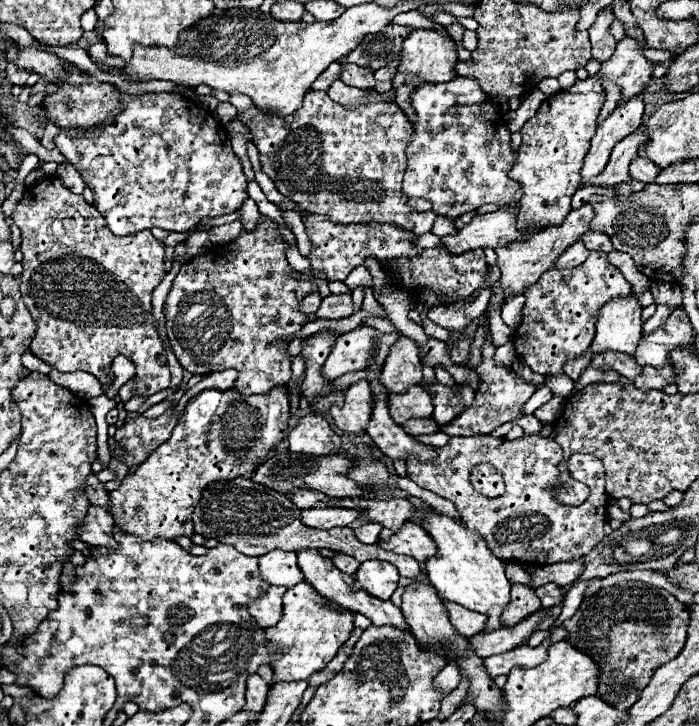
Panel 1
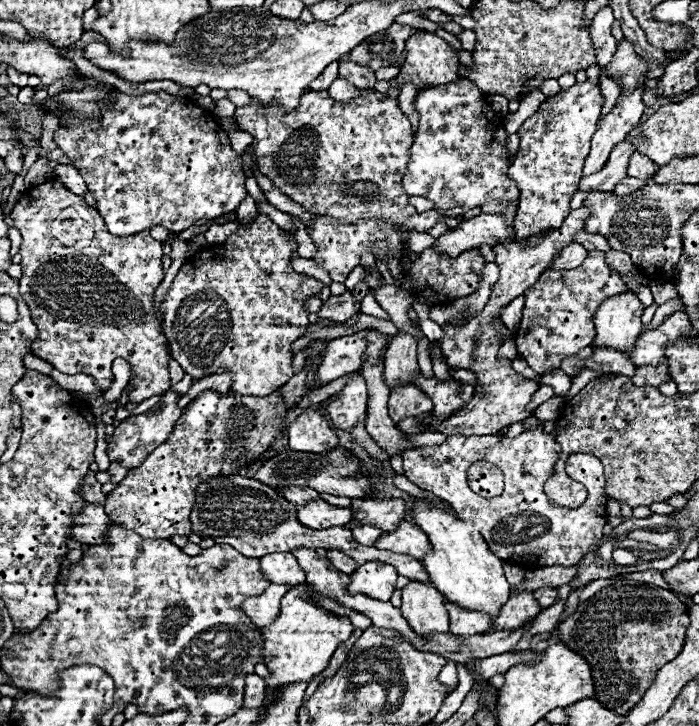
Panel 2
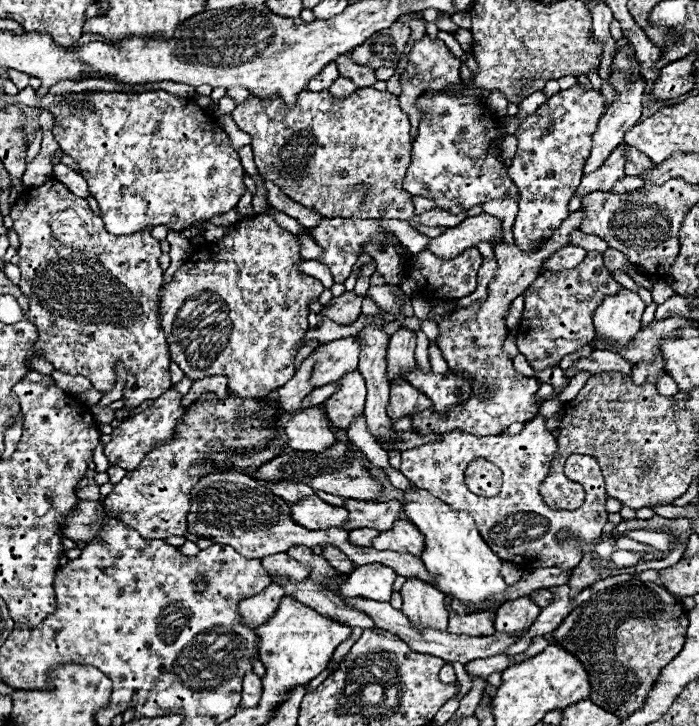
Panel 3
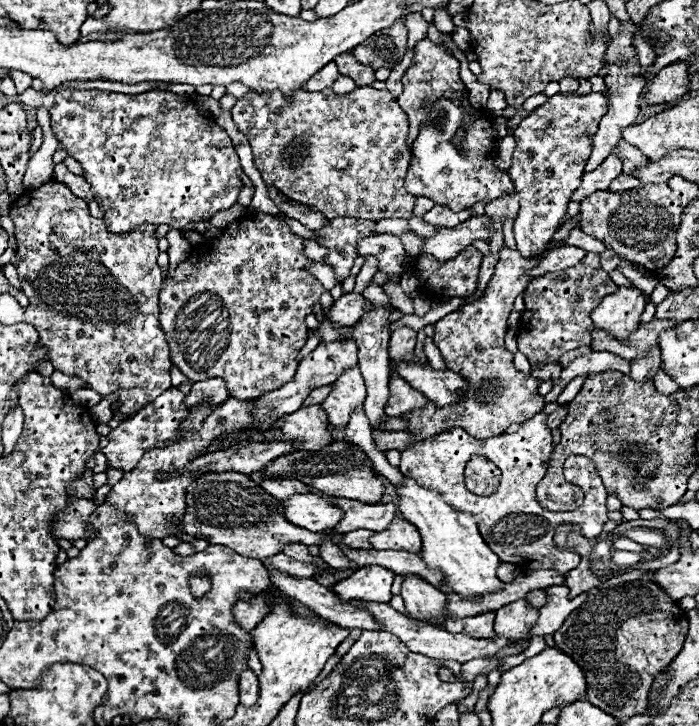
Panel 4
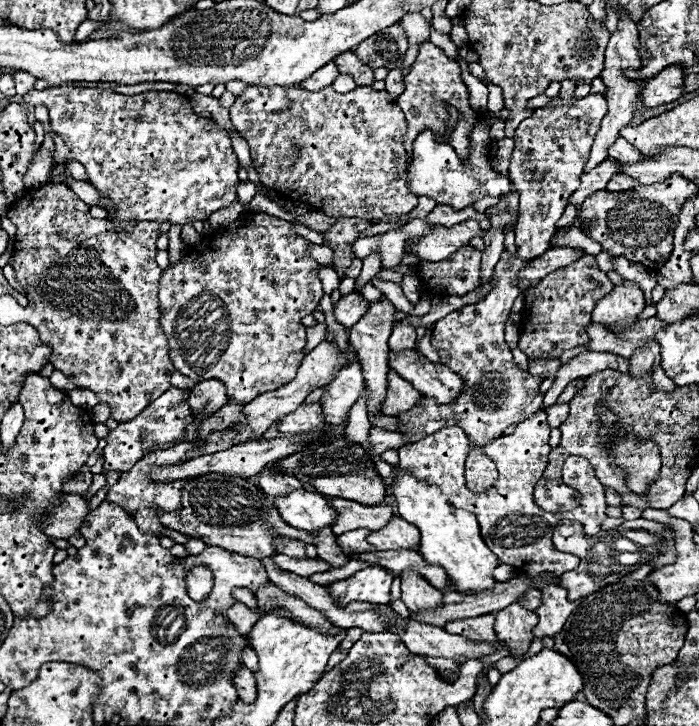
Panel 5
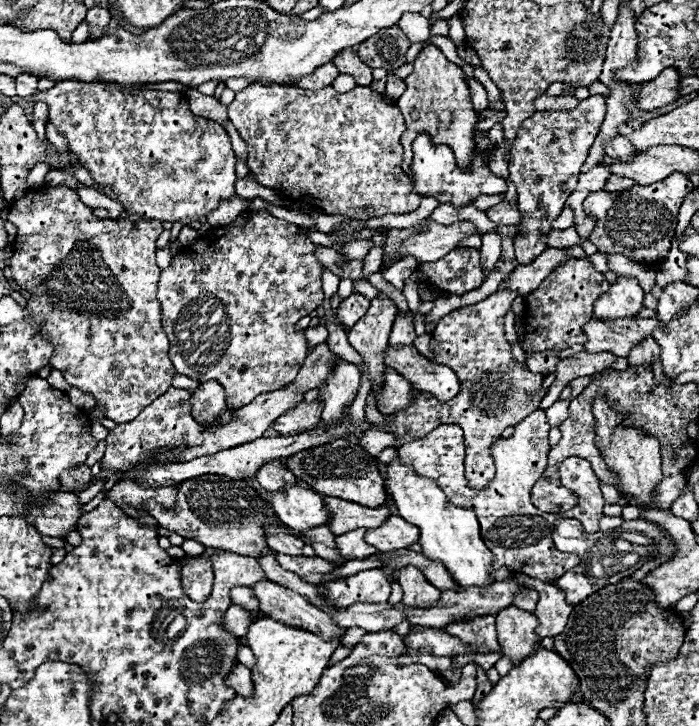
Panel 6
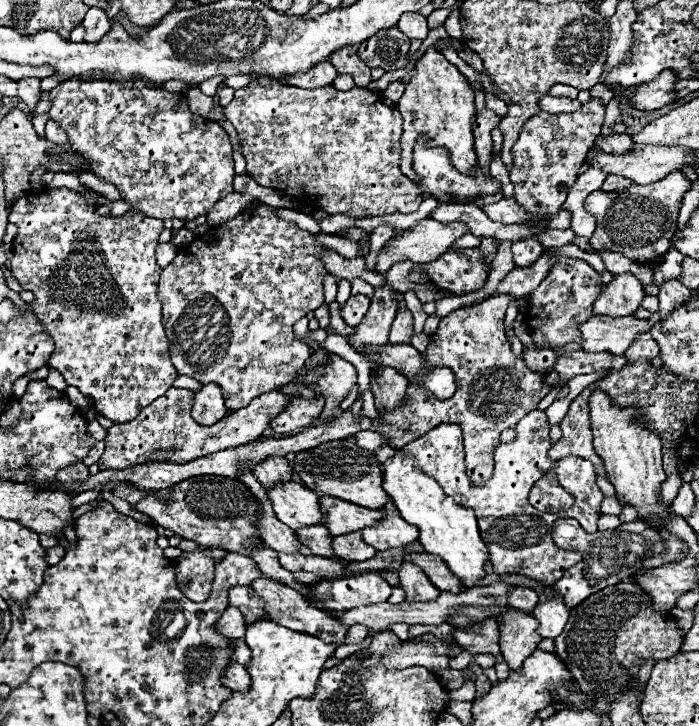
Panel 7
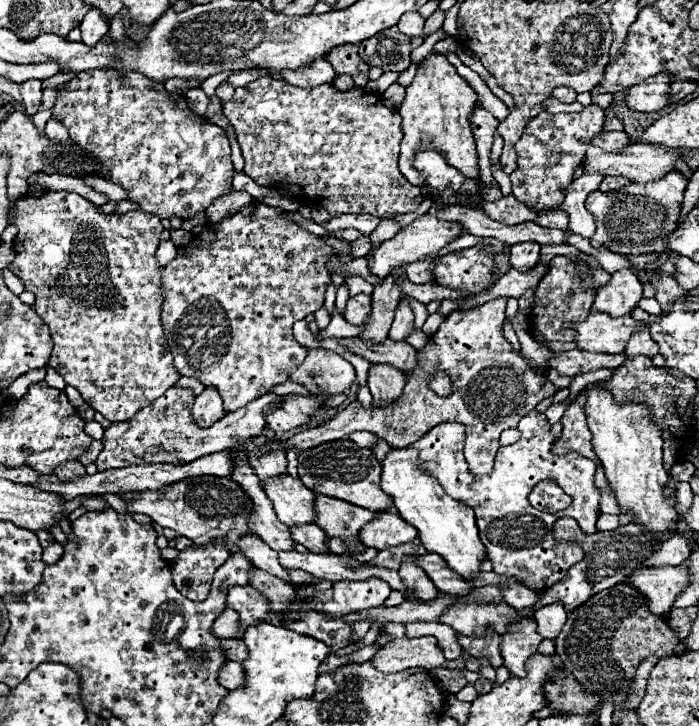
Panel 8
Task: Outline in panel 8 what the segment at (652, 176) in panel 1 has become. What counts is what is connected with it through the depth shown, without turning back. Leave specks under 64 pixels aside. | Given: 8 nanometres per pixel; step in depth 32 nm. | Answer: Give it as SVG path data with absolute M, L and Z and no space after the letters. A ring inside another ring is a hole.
M600 132L592 142L598 144L600 148L606 148L608 152L610 150L622 150L622 148L630 146L630 138L624 132Z

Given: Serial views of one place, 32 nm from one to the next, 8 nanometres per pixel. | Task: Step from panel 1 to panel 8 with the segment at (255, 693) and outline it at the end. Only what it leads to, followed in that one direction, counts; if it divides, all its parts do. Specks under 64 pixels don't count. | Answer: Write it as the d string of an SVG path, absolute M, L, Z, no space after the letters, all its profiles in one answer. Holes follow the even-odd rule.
M226 662L218 674L218 682L228 690L240 690L246 686L246 674L242 664Z

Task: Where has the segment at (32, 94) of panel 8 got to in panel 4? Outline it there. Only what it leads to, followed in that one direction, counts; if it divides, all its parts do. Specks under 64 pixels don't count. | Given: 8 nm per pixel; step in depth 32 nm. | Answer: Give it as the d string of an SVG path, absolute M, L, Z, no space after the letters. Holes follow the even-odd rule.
M10 70L10 78L14 80L18 92L24 92L32 84L32 76L30 74L24 74L24 72L18 72L18 70Z

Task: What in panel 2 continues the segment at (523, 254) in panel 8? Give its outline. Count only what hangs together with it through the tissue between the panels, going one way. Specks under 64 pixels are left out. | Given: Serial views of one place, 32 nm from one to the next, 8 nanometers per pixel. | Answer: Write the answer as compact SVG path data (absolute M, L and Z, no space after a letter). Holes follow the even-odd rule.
M590 80L576 82L572 88L550 96L518 130L520 150L508 172L522 192L514 220L518 242L526 244L530 236L558 228L570 214L570 198L578 190L582 166L590 152L590 140L596 132L602 104L604 96L600 94L598 84L592 84Z

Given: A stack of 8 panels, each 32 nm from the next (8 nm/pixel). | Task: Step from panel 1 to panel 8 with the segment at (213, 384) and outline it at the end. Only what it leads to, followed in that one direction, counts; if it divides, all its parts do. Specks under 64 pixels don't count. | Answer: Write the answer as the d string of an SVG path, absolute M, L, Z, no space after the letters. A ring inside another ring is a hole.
M214 386L204 388L204 392L196 396L192 410L194 410L192 418L202 428L208 428L214 422L218 422L224 416L224 406L222 406L222 398L220 398L218 390Z

